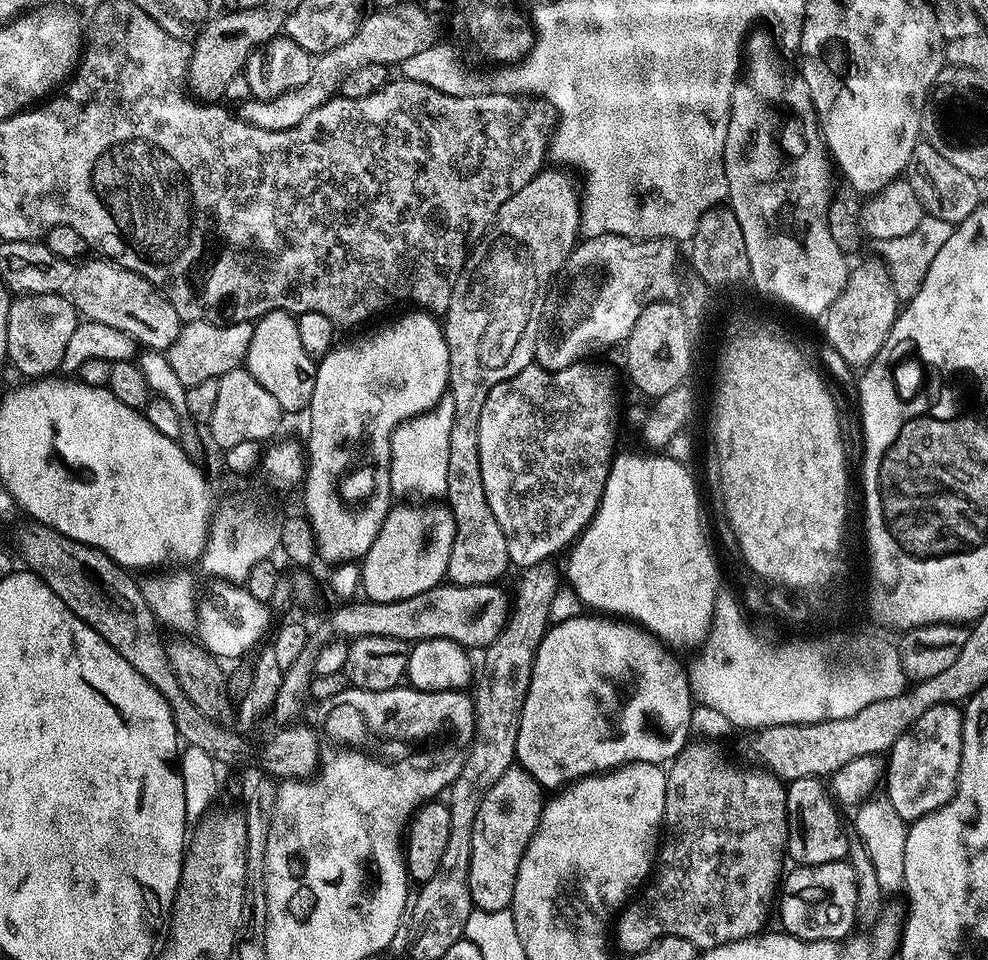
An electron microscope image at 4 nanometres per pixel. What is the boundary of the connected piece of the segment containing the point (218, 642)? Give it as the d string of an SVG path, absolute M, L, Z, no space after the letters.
M216 582L213 585L205 596L203 593L198 604L200 613L198 632L201 643L209 652L220 658L225 656L228 660L244 656L248 651L251 653L261 643L259 640L264 635L265 637L269 635L273 627L271 612L273 609L265 601L254 598L254 594L250 594L247 587L227 582Z

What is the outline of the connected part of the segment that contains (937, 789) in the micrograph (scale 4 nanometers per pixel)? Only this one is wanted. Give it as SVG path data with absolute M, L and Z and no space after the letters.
M955 703L934 705L926 714L917 718L905 732L893 742L887 753L886 778L888 774L888 796L886 803L892 807L894 814L905 822L921 820L926 814L946 806L950 798L956 793L956 780L960 776L960 759L964 756L962 746L962 726L964 718L961 709Z

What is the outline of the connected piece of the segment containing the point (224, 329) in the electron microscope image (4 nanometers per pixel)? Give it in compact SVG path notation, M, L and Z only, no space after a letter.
M189 320L181 327L178 338L166 355L175 376L185 388L198 386L198 382L219 380L222 374L241 367L247 361L252 337L252 324L247 320L235 322L213 322L210 320Z

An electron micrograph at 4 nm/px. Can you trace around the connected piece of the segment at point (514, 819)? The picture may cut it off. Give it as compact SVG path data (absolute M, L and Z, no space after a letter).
M513 766L486 790L486 798L478 806L478 818L472 831L470 854L470 894L476 908L487 912L508 910L514 898L514 882L522 854L536 833L546 803L545 789L525 768Z

